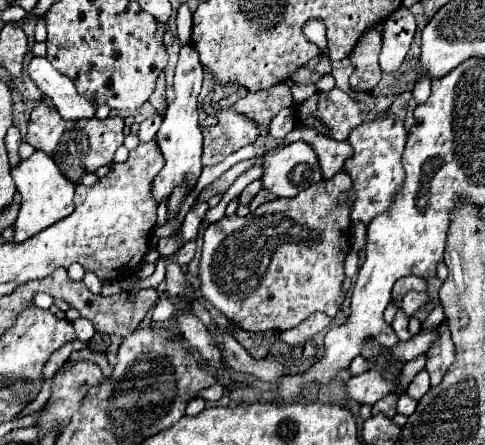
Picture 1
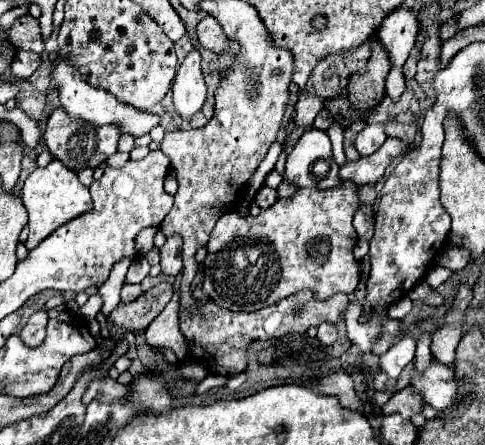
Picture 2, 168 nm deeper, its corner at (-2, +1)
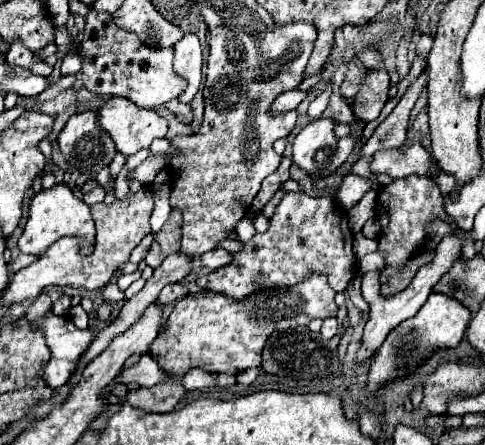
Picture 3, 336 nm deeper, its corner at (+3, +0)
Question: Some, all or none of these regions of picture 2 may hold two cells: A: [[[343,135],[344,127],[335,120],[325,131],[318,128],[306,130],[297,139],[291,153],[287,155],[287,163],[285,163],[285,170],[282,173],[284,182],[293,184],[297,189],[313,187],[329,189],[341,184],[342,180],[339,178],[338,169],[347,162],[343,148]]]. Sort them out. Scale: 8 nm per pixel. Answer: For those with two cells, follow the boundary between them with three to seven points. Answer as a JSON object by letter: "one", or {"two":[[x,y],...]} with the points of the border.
{"A":{"two":[[325,131],[331,144],[332,157],[339,167]]}}

